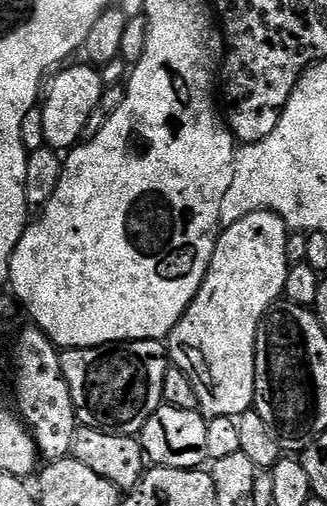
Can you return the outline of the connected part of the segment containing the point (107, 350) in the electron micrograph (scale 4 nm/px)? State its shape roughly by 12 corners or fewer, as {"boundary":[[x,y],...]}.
{"boundary":[[159,340],[66,348],[83,427],[136,436],[164,404]]}

